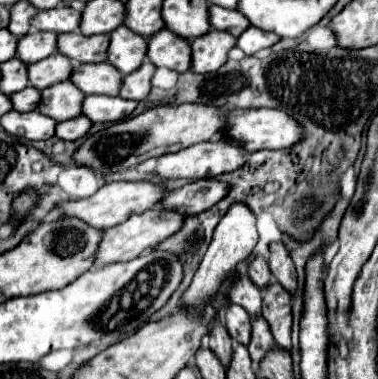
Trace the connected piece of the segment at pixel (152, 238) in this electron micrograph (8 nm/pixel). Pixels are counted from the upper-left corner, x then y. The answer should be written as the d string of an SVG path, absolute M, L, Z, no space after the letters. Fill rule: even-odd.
M147 210L145 214L133 214L129 220L125 220L119 226L113 226L109 230L103 232L103 238L97 246L97 252L93 256L93 268L103 268L107 264L113 262L125 262L125 260L133 260L139 254L143 254L147 248L157 246L159 242L163 242L165 238L169 238L171 234L175 234L183 224L183 216L177 212L167 212L167 210Z

